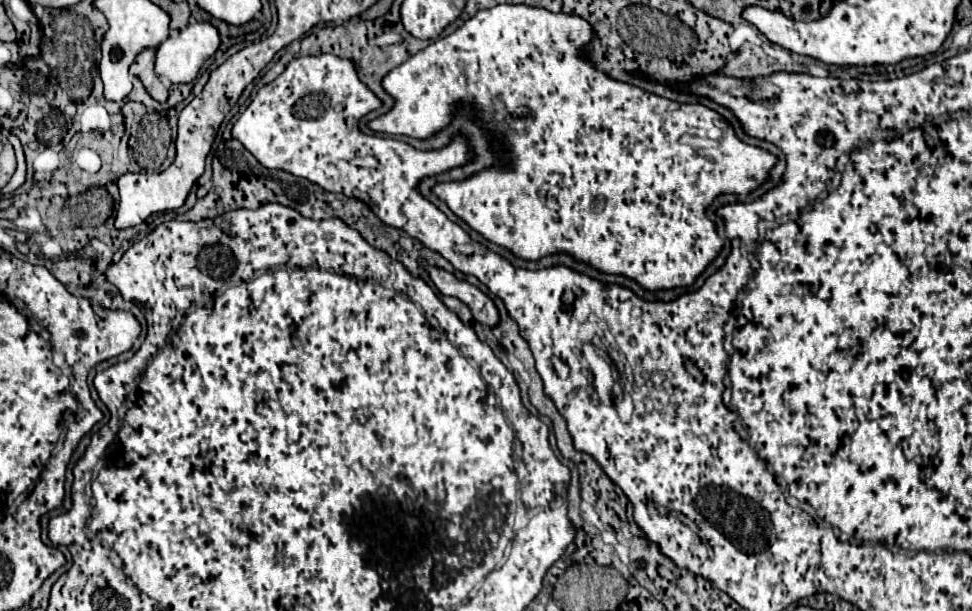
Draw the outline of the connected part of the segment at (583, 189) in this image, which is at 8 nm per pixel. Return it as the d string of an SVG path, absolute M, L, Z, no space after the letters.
M500 4L490 10L476 12L476 16L466 20L454 34L440 38L438 42L432 42L428 48L414 54L408 62L394 68L382 80L384 90L396 100L396 106L388 114L380 116L378 120L372 120L370 128L376 132L384 132L384 134L428 138L432 132L444 128L450 122L450 112L456 102L472 102L472 104L480 106L482 110L492 110L492 104L496 102L496 96L498 96L504 104L504 110L508 110L510 116L520 116L520 118L528 116L530 124L526 126L524 132L516 132L516 130L508 130L508 128L504 132L504 142L512 148L512 152L510 152L512 166L510 168L488 168L488 170L482 170L480 174L476 174L464 182L444 182L434 188L434 192L442 200L446 200L446 204L452 208L452 212L456 216L460 216L470 228L480 232L486 240L498 244L498 246L506 246L508 250L512 250L516 256L520 256L524 260L538 260L538 258L554 254L554 252L568 252L576 260L588 262L590 266L594 266L606 274L622 274L622 276L634 278L646 290L688 286L722 250L722 240L716 234L714 222L706 218L704 210L722 192L746 194L746 192L754 190L760 182L768 180L768 170L776 164L776 156L772 156L770 152L766 152L762 148L748 146L742 140L738 140L734 136L732 126L720 114L712 112L710 108L706 108L702 104L678 104L678 102L648 94L632 84L620 84L620 82L606 78L604 74L594 70L592 64L588 64L586 60L580 58L580 46L588 44L590 38L592 38L592 28L580 16L568 16L562 12L554 14L544 8L532 8L532 6L524 6L524 4L518 4L518 6Z

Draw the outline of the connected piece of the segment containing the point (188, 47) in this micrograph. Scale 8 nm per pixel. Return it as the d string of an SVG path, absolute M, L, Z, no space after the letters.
M190 22L184 30L172 32L162 46L156 50L156 74L170 80L172 84L186 84L192 82L202 68L204 60L210 58L220 46L218 30L210 22Z

